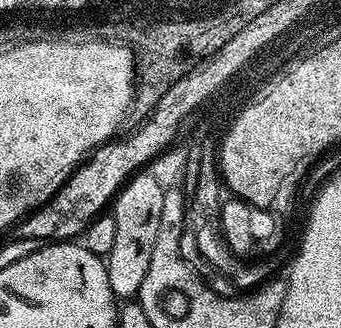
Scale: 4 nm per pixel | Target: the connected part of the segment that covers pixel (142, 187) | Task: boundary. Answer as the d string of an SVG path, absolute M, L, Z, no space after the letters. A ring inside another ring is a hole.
M136 174L119 189L113 201L113 215L117 222L117 235L113 250L105 257L109 286L117 298L135 298L139 295L141 282L149 274L149 261L153 245L157 242L157 229L161 222L161 206L165 188L154 174Z

